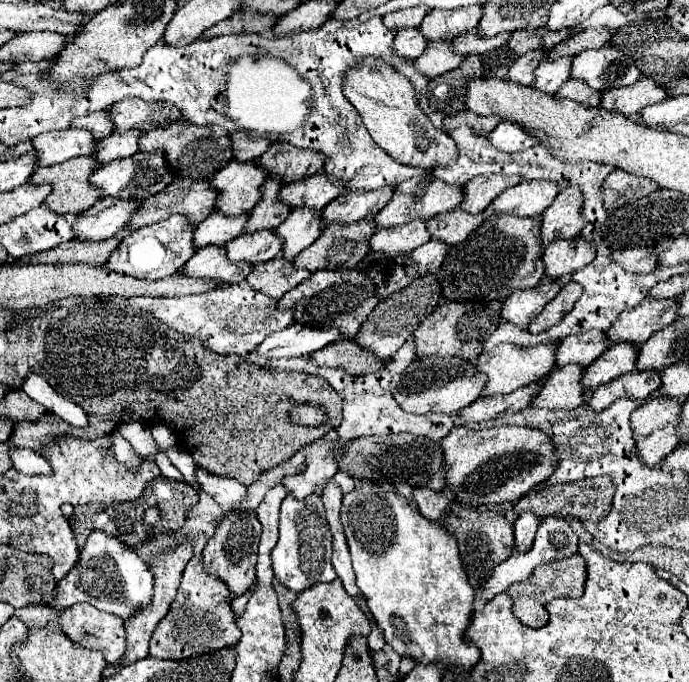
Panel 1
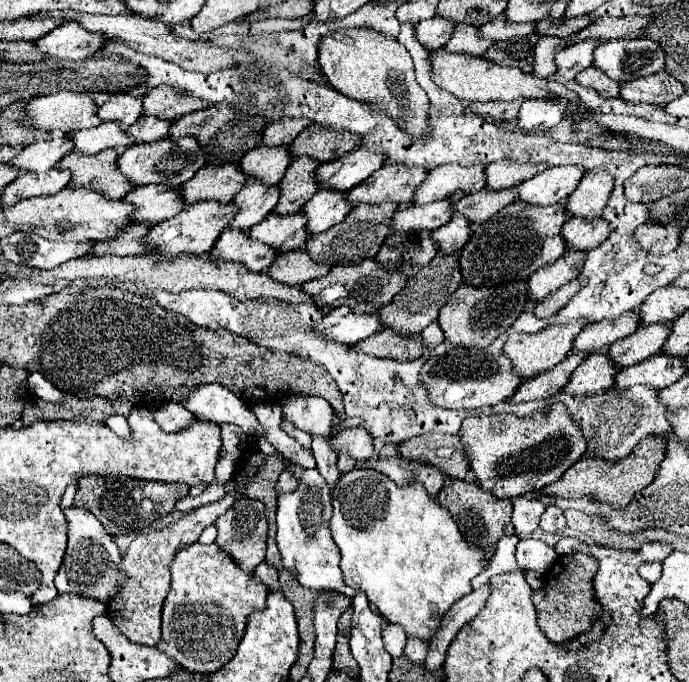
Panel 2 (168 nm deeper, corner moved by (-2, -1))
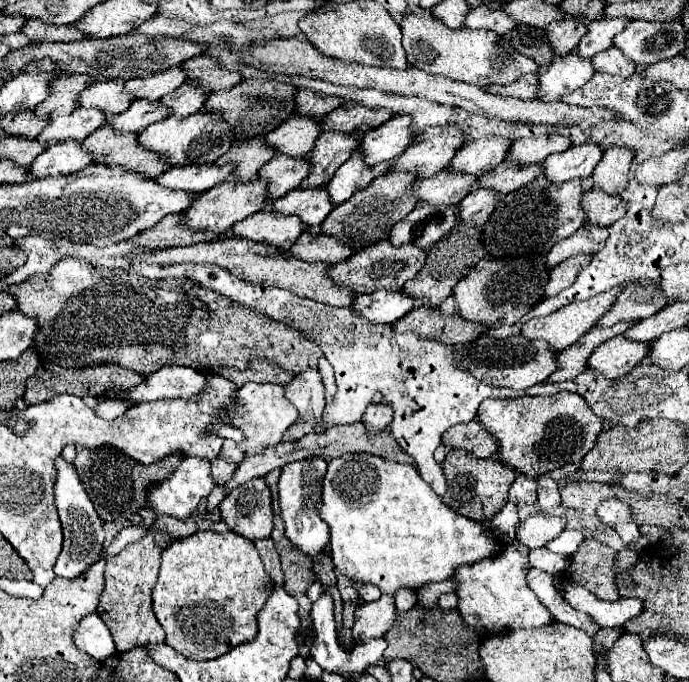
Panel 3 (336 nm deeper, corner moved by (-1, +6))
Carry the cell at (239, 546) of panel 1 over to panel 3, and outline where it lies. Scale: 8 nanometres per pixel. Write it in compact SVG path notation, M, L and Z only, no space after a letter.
M263 479L243 483L231 491L219 505L219 513L229 531L249 539L267 539L273 531L271 493Z

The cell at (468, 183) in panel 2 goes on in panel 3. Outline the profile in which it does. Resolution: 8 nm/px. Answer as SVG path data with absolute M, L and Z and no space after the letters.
M485 137L485 139L471 141L463 145L459 153L455 153L455 157L451 159L445 171L451 171L451 173L459 171L459 173L481 177L483 173L489 173L505 159L509 147L511 147L511 141L503 137Z

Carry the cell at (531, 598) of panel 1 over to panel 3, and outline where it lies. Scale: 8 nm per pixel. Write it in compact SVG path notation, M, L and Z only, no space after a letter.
M585 539L577 553L571 555L571 563L565 571L565 581L587 587L597 599L617 601L619 589L613 579L615 553L617 551L595 539Z

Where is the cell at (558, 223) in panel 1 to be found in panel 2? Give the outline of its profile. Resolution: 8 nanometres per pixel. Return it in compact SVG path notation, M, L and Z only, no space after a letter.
M600 168L586 172L576 192L568 196L568 204L566 204L568 216L584 216L588 220L600 218L612 188L614 188L614 176L610 172Z

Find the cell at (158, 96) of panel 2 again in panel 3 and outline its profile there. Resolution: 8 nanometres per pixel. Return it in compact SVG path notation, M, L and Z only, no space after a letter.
M193 57L181 65L181 69L187 73L187 81L195 81L195 85L203 85L207 91L219 91L219 89L231 89L241 79L235 71L221 69L213 59L209 57Z

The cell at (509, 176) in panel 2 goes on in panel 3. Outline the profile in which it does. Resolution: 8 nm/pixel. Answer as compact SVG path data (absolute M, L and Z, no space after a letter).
M545 135L539 139L519 139L519 141L513 141L507 153L507 161L521 163L521 165L541 163L553 153L567 151L567 147L571 147L569 139L561 135Z

